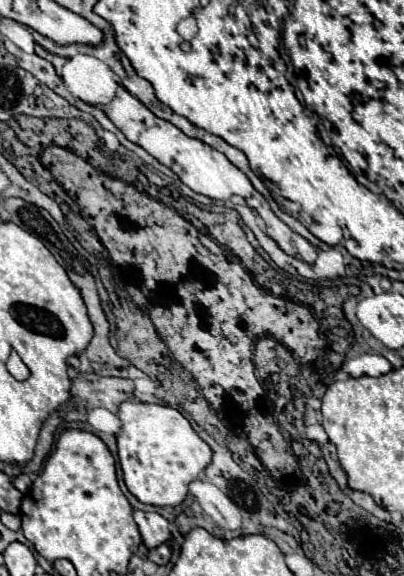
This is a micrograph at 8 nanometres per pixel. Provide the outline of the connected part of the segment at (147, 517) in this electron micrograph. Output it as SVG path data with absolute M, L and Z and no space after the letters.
M135 510L135 522L137 522L141 538L149 550L159 546L159 544L169 542L169 538L171 538L169 522L163 516L159 516L157 512Z

